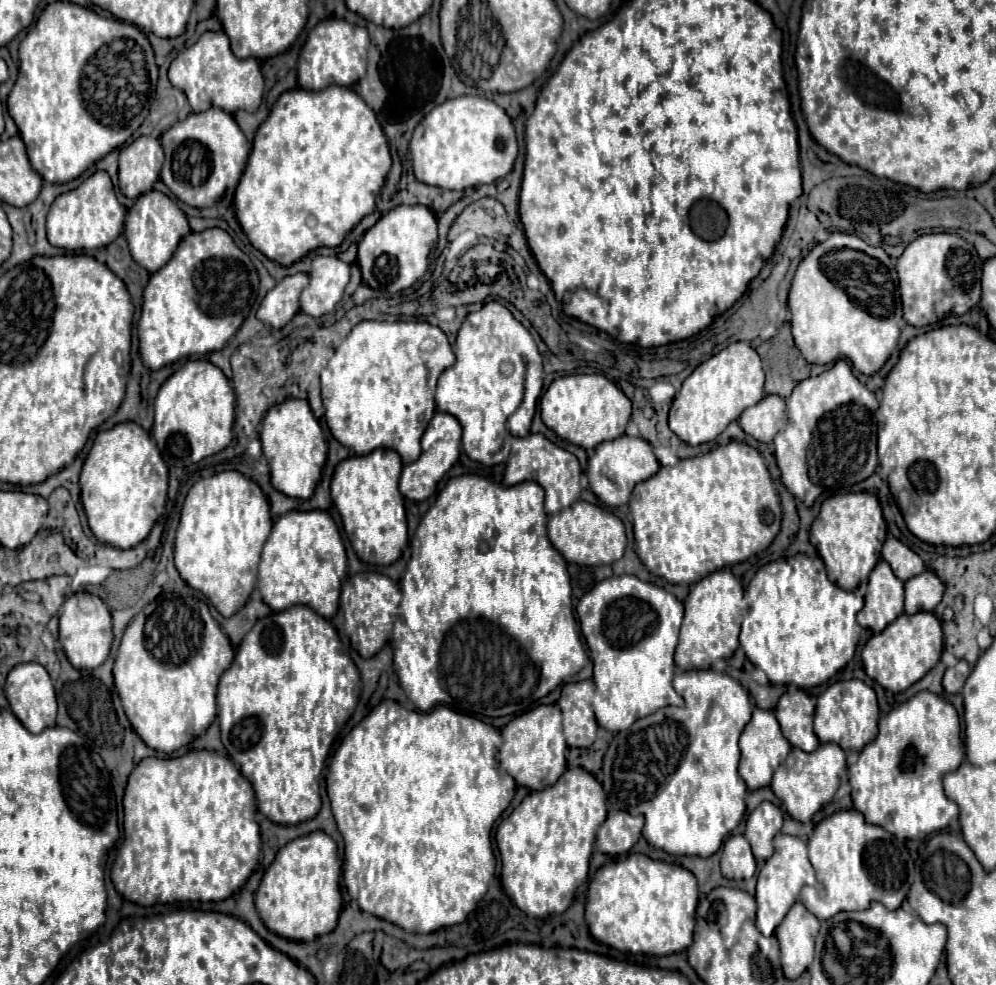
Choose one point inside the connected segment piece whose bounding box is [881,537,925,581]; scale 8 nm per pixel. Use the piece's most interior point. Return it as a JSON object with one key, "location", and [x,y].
{"location":[905,563]}

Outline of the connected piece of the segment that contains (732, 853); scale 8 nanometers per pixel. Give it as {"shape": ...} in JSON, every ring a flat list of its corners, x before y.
{"shape":[[731,835,721,851,721,873,727,879,751,879,757,869,749,841,743,835]]}

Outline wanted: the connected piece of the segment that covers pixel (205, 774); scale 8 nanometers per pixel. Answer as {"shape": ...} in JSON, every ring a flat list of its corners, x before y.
{"shape":[[195,749,181,757,147,757,131,771,123,797,123,843,111,869,115,889,131,903,149,907,175,901,221,901,243,887,259,855,255,793,233,759,217,751]]}

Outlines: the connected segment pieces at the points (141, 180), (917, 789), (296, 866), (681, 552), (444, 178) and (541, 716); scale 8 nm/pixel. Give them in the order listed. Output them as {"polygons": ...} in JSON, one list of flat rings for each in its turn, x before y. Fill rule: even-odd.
{"polygons":[[[137,137,133,143,119,153,119,189,125,197,135,199,151,191,159,179,163,165,163,149,159,145,159,167,157,167,157,139]],[[921,691,879,721,875,741,867,743,859,751,857,763,849,767,853,807,865,815,865,821,883,825,903,839,945,829,957,817,957,803,943,793,943,777,955,771,963,757,965,747,955,707,941,695]],[[313,831,297,837,277,851,275,861,265,871,255,893,257,913,269,931,285,939,313,941,337,925,341,909,339,877,341,861,337,855,337,845,329,835,323,835,323,831]],[[729,441,705,455,681,459,673,467,661,467,651,479,639,483,631,495,635,553,641,563,669,583,695,583,715,569,723,569,763,551,781,525,781,503,761,453,745,441]],[[461,95,447,99,425,115,413,131,409,153,415,177,421,183,461,191,505,177,517,157,517,137,503,107,481,95]],[[539,705,523,715,517,715,501,729,501,735,503,745,499,749,499,763,507,773,511,773,511,777,515,777,517,785,545,789,547,785,553,785,567,769,567,743,561,729,561,709,557,705]]]}

